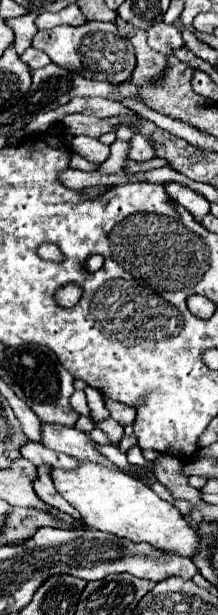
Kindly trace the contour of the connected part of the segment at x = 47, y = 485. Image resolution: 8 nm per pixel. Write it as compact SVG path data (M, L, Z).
M39 467L39 479L33 483L33 489L35 493L45 501L49 503L51 507L55 507L57 511L63 511L75 519L81 519L79 511L75 507L71 507L57 491L55 491L55 485L53 485L53 479L51 479L51 467Z

